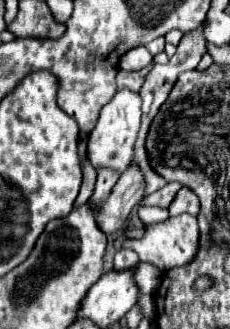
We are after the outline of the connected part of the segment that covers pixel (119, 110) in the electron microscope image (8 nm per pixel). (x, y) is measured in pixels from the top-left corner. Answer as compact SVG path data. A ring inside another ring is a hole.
M128 89L118 91L112 97L112 101L100 111L98 123L88 135L88 161L96 171L102 167L108 167L122 173L130 167L134 157L134 143L140 129L140 117L142 117L142 101L138 93L132 93Z

